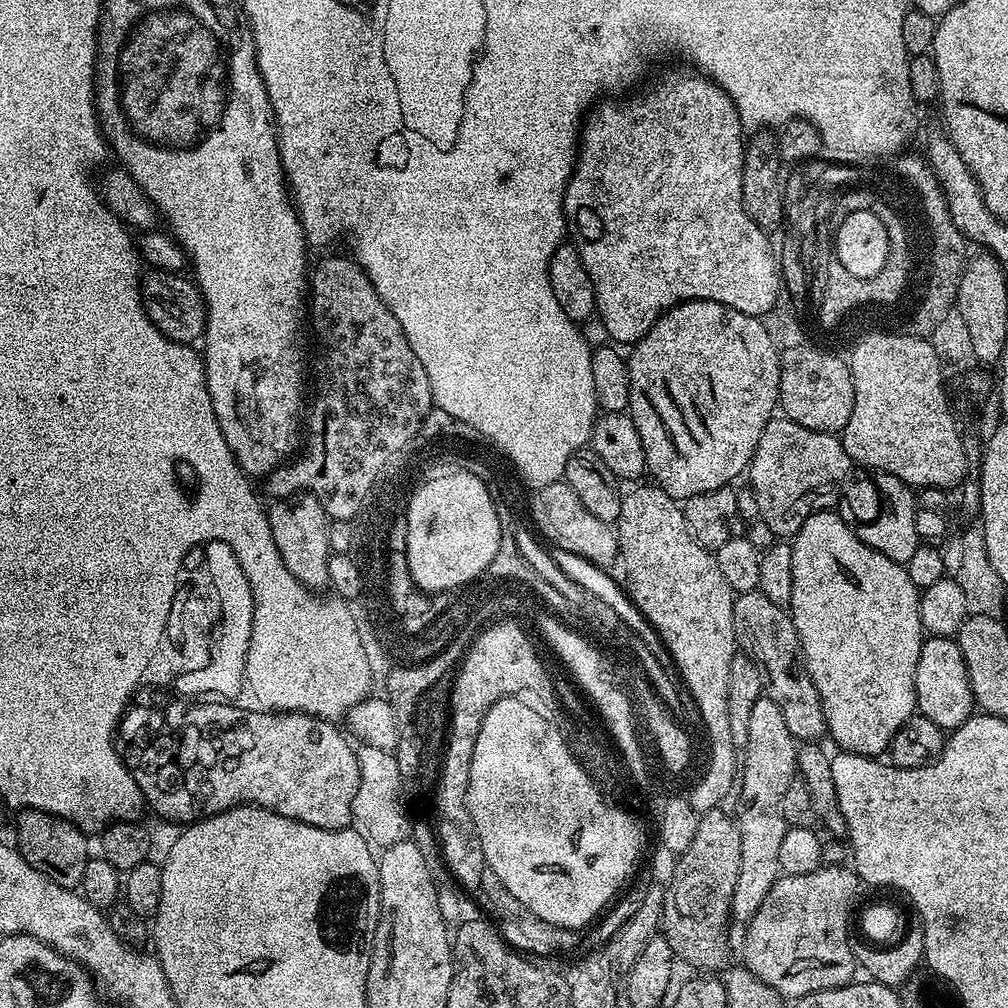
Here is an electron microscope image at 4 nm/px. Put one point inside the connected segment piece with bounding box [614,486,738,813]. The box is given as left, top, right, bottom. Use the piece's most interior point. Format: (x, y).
(674, 582)

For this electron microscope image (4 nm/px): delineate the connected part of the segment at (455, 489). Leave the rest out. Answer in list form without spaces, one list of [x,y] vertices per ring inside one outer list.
[[[458,478],[455,482],[430,486],[418,498],[414,506],[414,527],[410,530],[410,552],[407,557],[413,585],[421,592],[428,594],[431,588],[444,584],[450,589],[461,589],[483,575],[490,562],[499,556],[502,525],[492,494],[493,489],[484,486],[479,478]]]

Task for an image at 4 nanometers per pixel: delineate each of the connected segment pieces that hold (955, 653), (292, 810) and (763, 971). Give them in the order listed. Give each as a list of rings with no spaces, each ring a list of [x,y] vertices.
[[[928,636],[918,654],[916,671],[916,707],[919,715],[930,718],[939,728],[955,730],[973,715],[972,687],[968,681],[966,662],[955,639],[947,636]]]
[[[260,710],[254,715],[254,730],[260,734],[262,728],[264,736],[254,738],[256,742],[252,750],[246,754],[246,760],[242,764],[236,762],[238,766],[234,764],[238,772],[230,774],[232,768],[228,768],[228,772],[218,776],[220,784],[214,784],[212,798],[206,808],[216,808],[219,812],[225,812],[227,808],[238,808],[241,804],[255,804],[326,830],[349,827],[354,820],[360,781],[358,758],[353,741],[335,723],[304,713]]]
[[[822,866],[818,870],[814,870],[810,874],[798,874],[797,876],[781,875],[779,880],[774,882],[774,886],[770,890],[770,894],[766,894],[766,898],[762,898],[762,906],[760,906],[752,919],[748,921],[744,932],[744,960],[743,967],[748,968],[758,978],[762,978],[762,982],[766,982],[768,986],[774,990],[778,990],[778,994],[785,998],[799,998],[806,994],[814,994],[822,990],[830,990],[831,988],[840,988],[844,984],[853,983],[855,972],[858,972],[856,957],[852,954],[853,941],[848,940],[848,919],[852,916],[852,903],[856,900],[856,895],[862,889],[862,881],[851,867],[845,868],[828,868]]]

